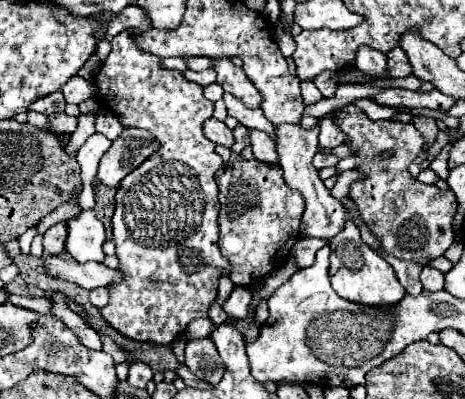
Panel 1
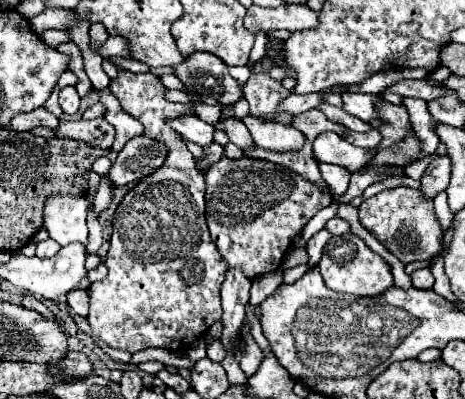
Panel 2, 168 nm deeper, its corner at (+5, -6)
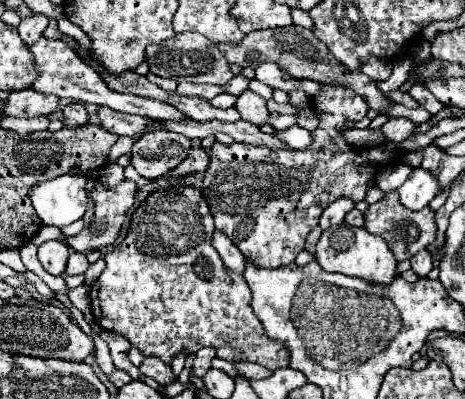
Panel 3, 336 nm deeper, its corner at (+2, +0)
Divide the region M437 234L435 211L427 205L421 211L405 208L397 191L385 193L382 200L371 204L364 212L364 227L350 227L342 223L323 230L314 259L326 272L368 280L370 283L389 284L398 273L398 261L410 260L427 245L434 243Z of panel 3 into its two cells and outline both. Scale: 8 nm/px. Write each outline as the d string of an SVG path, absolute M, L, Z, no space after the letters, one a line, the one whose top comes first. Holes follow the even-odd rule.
M397 191L385 193L382 200L367 207L364 212L364 227L371 234L385 239L397 261L410 260L417 252L434 243L437 234L435 211L429 205L421 211L405 208L399 201Z
M346 223L322 231L315 245L314 259L323 271L368 280L370 283L389 284L398 273L398 261L384 238L371 234L365 227L350 227Z

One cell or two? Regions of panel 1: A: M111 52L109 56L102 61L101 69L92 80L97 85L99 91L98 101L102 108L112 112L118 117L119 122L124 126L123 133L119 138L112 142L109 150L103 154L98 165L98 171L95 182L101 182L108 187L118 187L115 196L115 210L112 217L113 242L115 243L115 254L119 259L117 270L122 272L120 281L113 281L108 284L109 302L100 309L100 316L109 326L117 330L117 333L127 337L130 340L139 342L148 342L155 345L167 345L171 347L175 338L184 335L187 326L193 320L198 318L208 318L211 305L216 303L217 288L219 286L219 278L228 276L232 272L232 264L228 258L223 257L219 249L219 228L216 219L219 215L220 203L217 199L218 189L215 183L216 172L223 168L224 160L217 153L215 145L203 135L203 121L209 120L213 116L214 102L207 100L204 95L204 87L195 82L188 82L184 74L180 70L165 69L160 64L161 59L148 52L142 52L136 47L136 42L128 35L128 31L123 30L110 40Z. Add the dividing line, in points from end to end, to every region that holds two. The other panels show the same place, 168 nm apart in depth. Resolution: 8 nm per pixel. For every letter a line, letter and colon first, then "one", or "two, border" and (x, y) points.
A: two, border (124, 128), (139, 127), (146, 129), (160, 146), (158, 150), (131, 171), (118, 186)

